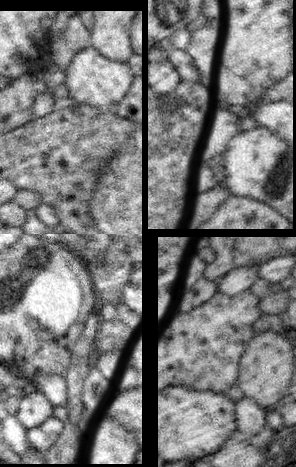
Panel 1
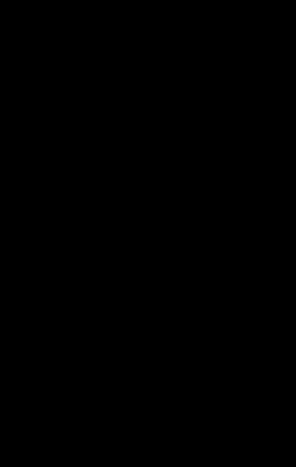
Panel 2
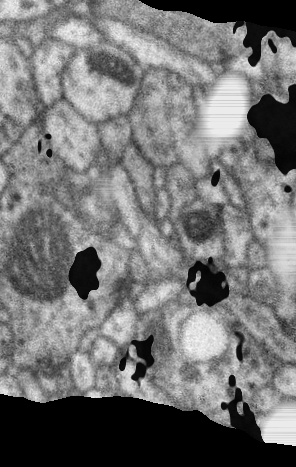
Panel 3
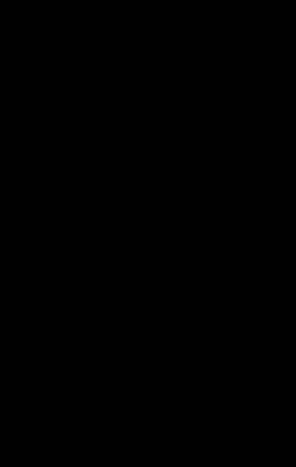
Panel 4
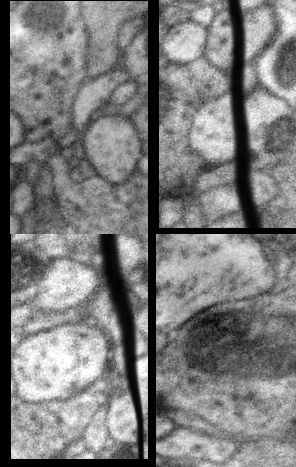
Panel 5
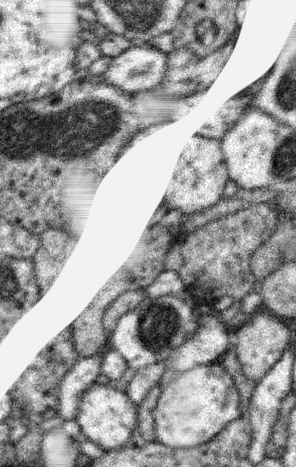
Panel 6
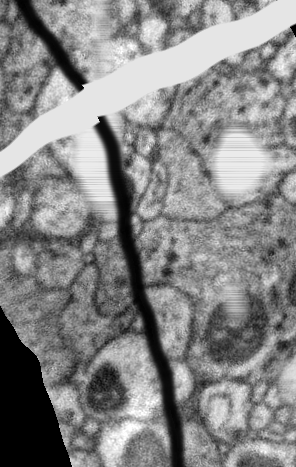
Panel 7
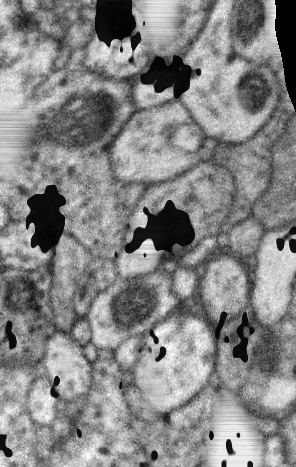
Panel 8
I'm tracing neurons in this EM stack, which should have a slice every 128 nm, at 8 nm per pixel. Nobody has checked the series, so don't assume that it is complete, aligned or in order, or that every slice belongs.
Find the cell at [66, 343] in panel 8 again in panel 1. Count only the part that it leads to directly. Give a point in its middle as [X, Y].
[110, 449]

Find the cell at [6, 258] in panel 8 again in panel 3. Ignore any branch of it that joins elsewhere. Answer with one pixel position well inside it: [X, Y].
[119, 325]

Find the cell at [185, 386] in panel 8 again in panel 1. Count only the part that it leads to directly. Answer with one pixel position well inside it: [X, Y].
[184, 424]

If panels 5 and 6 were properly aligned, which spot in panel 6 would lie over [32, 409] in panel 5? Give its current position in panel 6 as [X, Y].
[171, 462]

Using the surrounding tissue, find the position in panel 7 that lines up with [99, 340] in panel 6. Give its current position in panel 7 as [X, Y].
[160, 154]

